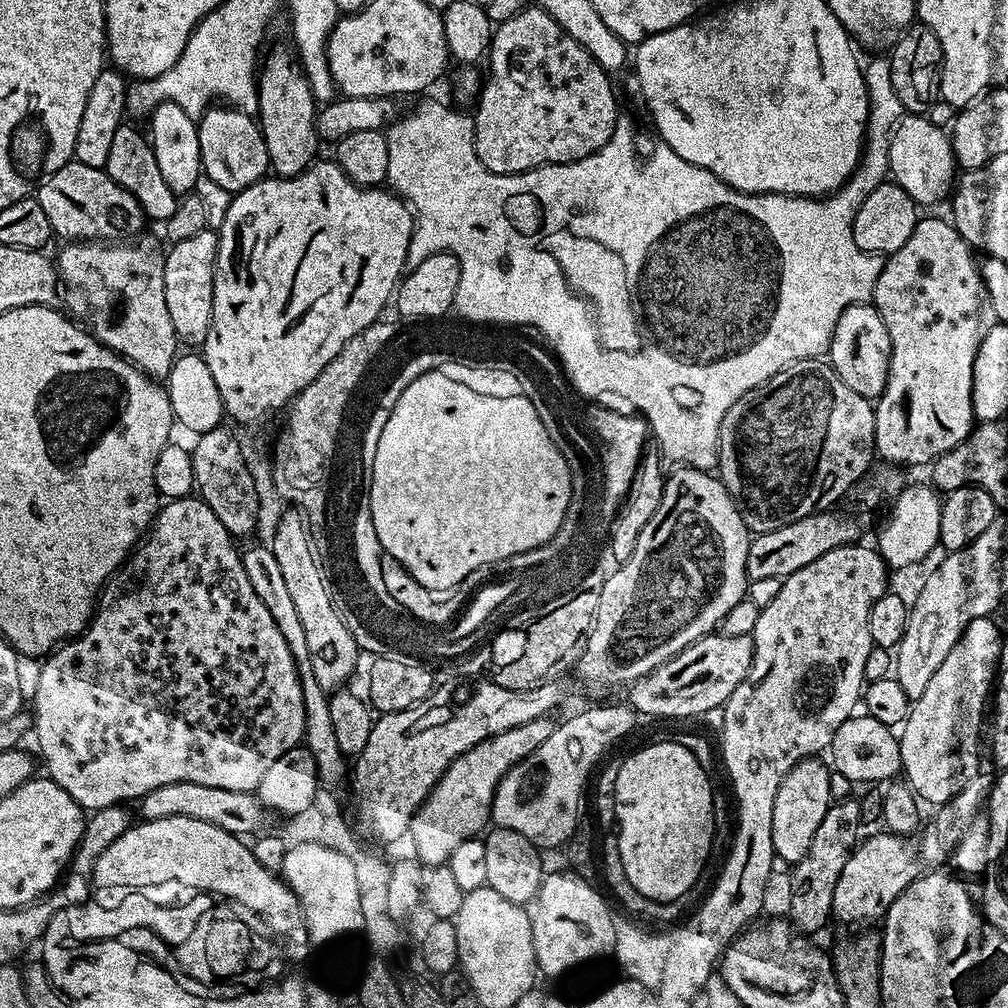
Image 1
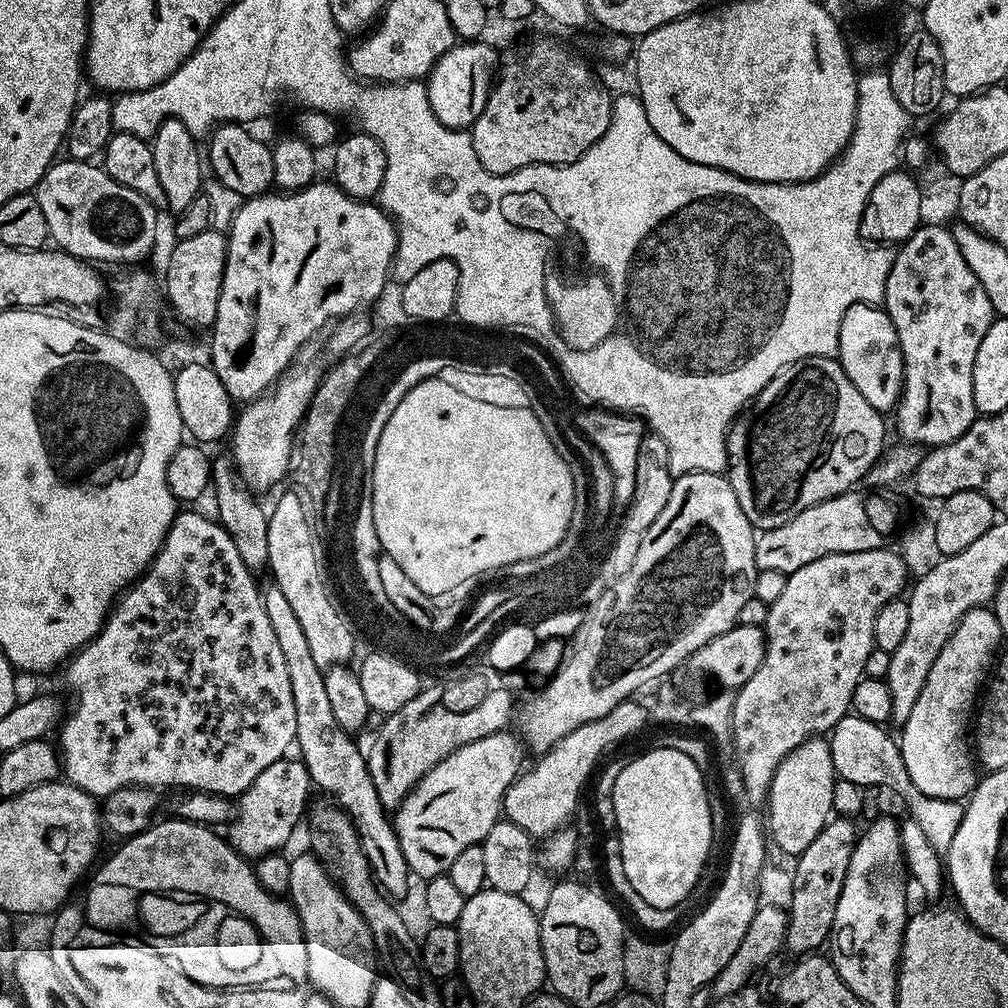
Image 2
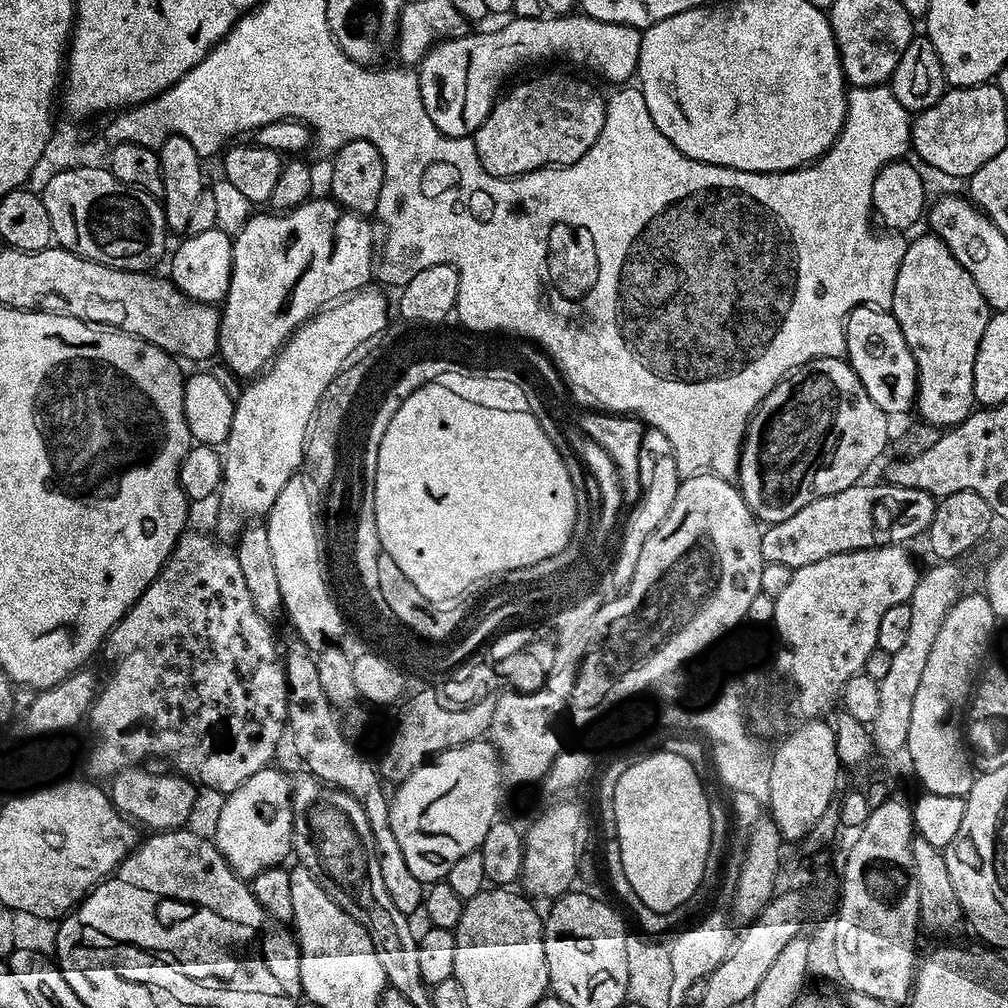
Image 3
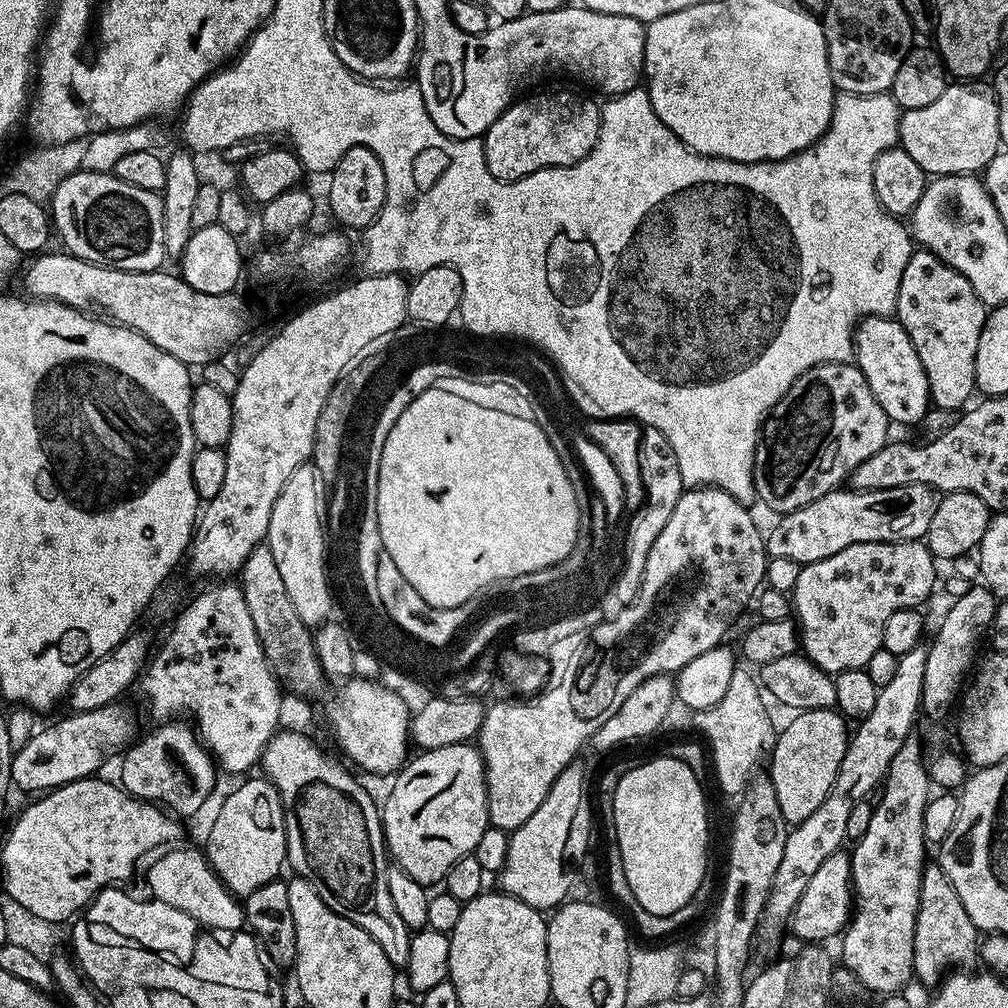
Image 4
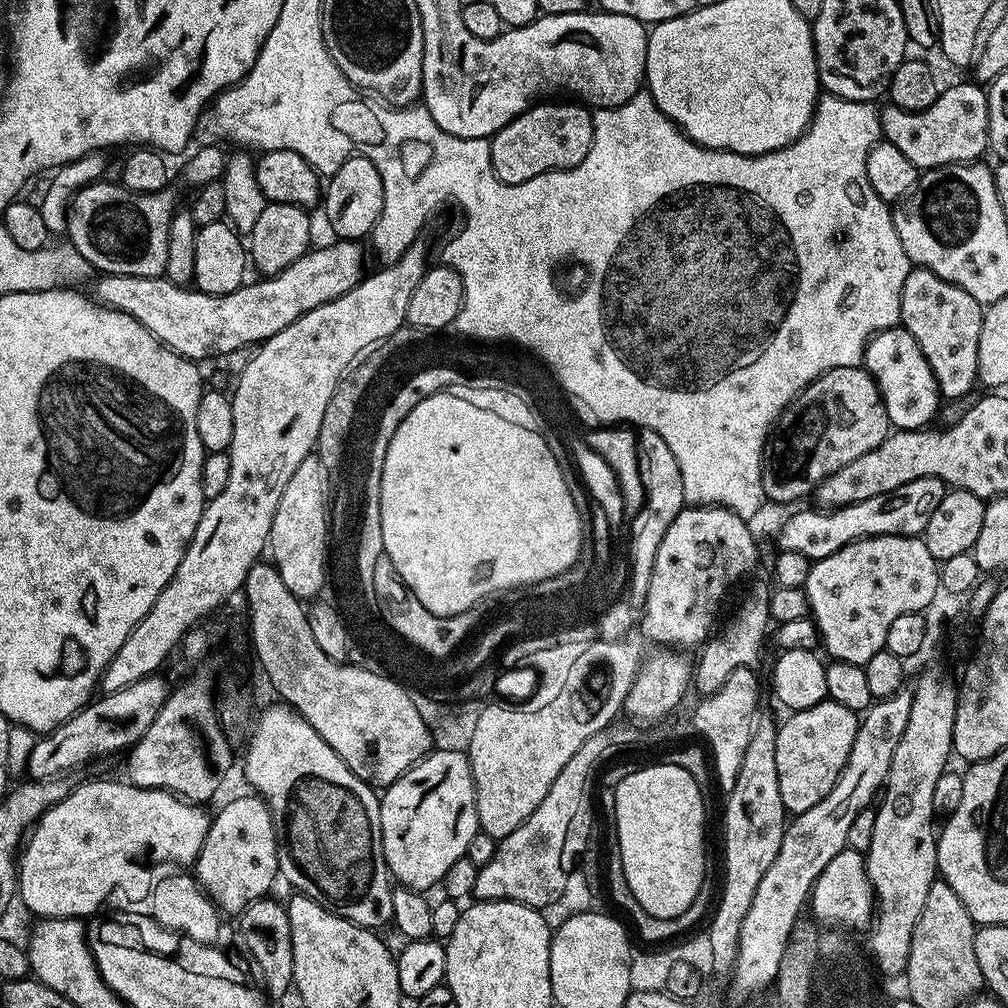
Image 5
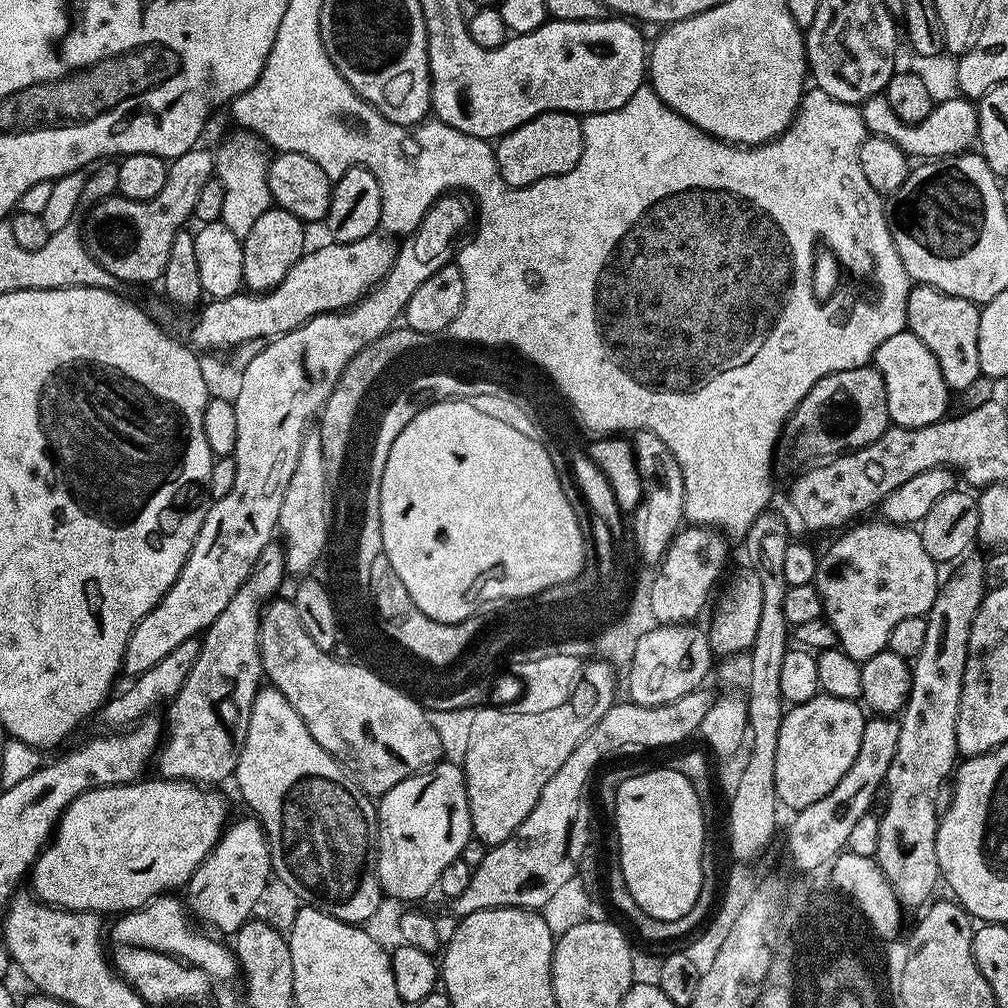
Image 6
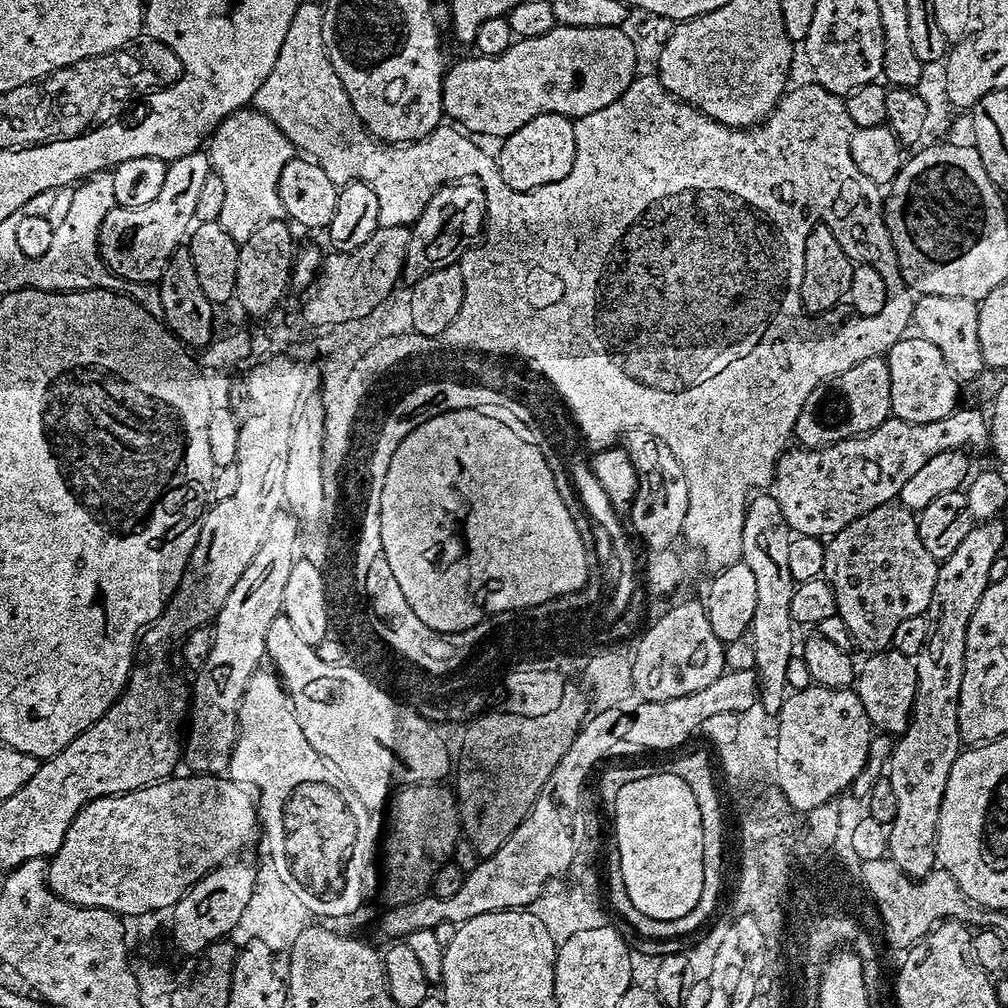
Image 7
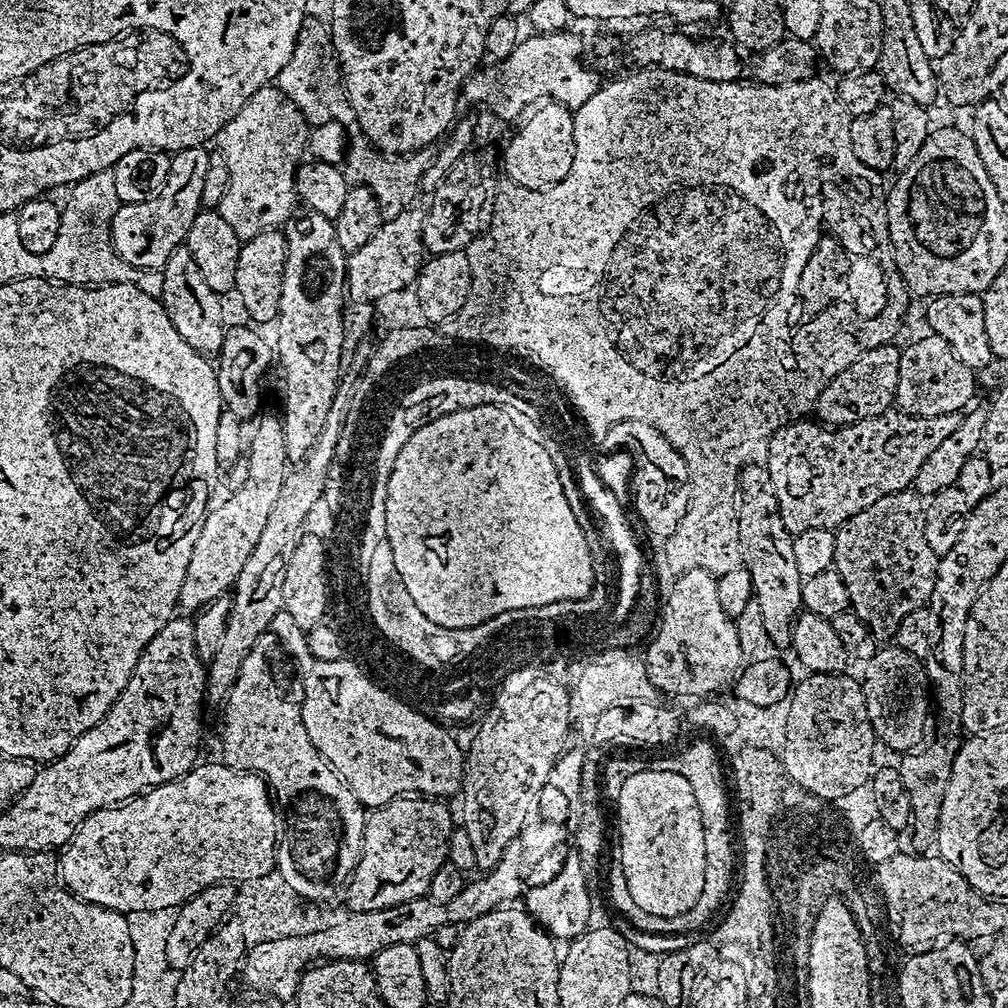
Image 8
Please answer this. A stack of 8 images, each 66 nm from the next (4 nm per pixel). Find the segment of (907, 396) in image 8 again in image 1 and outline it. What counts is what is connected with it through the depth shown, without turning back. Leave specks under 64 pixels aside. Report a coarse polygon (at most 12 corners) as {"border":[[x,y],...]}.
{"border":[[871,303],[851,304],[826,359],[854,394],[886,386],[892,347]]}

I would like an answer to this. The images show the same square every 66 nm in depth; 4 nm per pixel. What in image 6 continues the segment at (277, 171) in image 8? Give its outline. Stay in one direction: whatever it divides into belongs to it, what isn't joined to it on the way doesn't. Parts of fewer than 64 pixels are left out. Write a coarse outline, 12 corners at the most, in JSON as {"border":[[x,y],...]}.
{"border":[[247,130],[214,152],[220,220],[243,238],[273,207],[270,149]]}

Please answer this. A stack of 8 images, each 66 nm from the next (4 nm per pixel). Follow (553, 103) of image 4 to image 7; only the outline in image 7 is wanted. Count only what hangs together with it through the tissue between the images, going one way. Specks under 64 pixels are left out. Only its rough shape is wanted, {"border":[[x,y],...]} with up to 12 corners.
{"border":[[538,114],[503,137],[502,182],[515,192],[562,182],[574,123]]}

